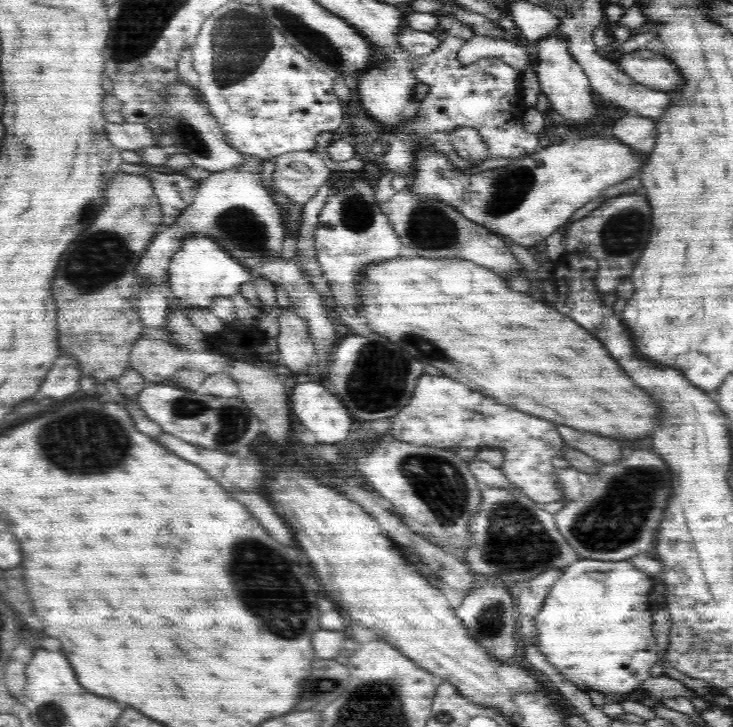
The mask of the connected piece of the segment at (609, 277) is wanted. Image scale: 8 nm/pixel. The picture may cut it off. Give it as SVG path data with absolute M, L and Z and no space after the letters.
M624 194L616 196L608 202L604 202L600 208L585 211L579 219L570 221L565 226L565 252L568 253L591 253L599 263L600 272L596 272L596 286L600 292L616 292L624 276L628 276L636 262L640 260L648 236L652 232L652 210L644 196L638 194Z

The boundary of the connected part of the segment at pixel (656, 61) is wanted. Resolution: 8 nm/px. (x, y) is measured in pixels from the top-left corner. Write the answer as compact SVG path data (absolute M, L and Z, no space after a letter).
M646 48L616 57L614 62L630 79L654 90L672 92L672 88L680 88L680 84L684 84L684 80L680 80L680 72L676 72L664 56Z

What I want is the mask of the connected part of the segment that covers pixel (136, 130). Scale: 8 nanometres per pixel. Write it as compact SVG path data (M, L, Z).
M107 122L108 141L120 151L136 151L150 146L159 146L159 134L150 131L145 124Z

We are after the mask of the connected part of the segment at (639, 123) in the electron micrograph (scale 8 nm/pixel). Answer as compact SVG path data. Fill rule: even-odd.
M640 116L621 118L614 124L611 135L640 154L648 154L656 146L656 124L652 124L650 118Z

